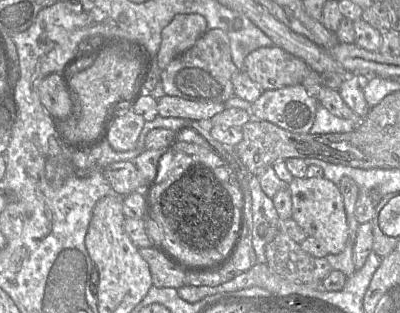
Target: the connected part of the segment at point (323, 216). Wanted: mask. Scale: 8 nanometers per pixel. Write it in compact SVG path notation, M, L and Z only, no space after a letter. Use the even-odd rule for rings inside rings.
M324 176L320 178L293 178L288 184L292 200L292 219L306 232L322 243L328 254L344 251L348 240L348 224L344 202L339 188Z

